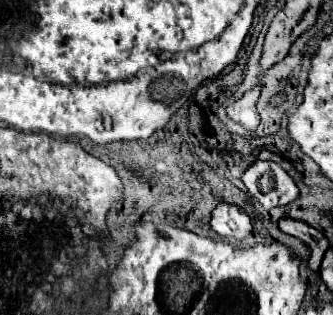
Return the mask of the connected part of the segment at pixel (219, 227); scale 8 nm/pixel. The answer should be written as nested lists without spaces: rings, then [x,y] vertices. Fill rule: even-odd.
[[[219,204],[213,210],[211,230],[219,238],[227,238],[227,240],[239,242],[239,240],[251,236],[251,218],[237,206]]]

